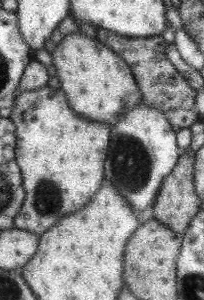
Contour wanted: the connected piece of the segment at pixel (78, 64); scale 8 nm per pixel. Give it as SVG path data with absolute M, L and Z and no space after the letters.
M81 31L69 33L54 47L51 57L59 89L66 95L70 109L82 119L114 127L126 111L143 101L126 62L96 38L92 39Z

